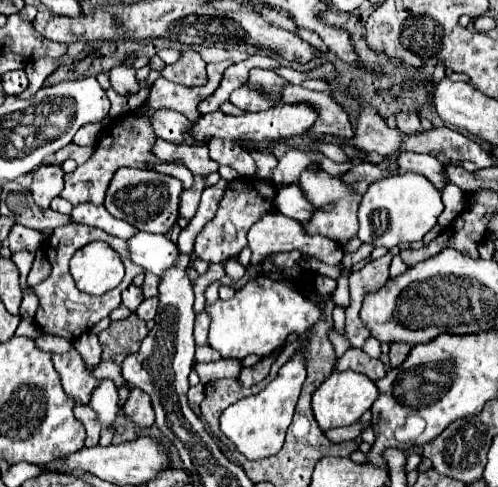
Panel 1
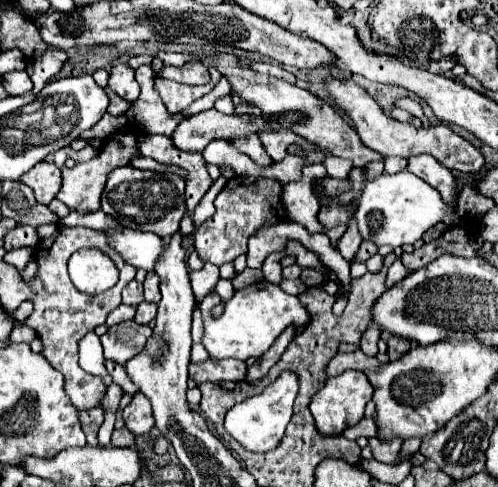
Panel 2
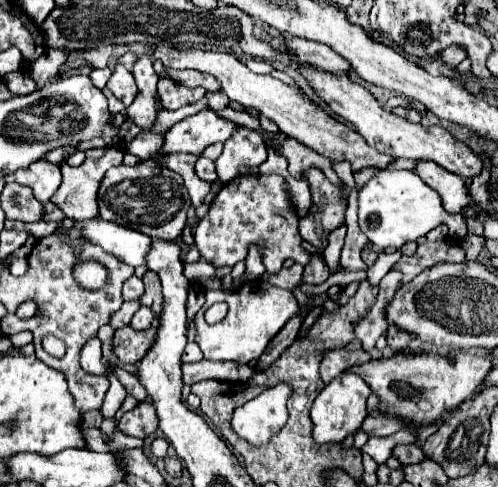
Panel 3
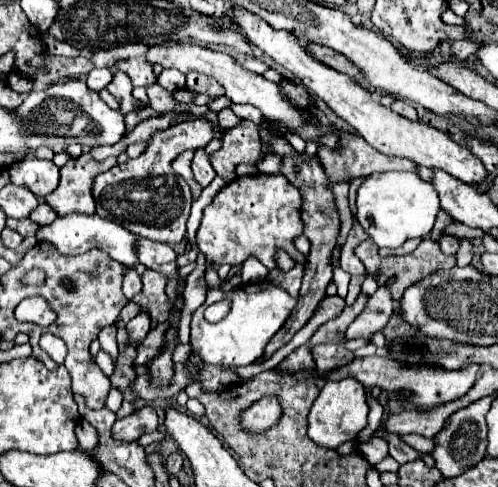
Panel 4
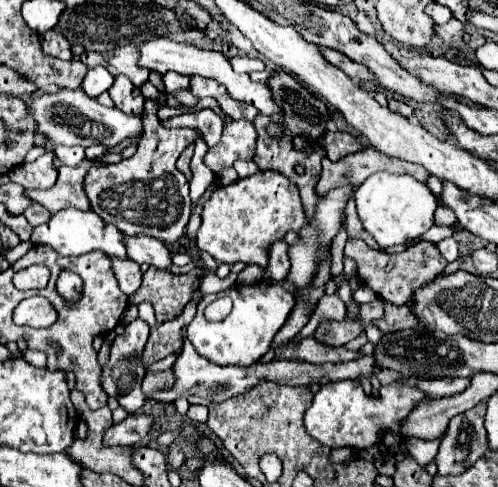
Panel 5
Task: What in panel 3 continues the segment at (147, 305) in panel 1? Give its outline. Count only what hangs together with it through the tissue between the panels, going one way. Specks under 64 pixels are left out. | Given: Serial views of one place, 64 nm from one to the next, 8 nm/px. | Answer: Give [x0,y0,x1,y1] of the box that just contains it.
[130,306,154,330]

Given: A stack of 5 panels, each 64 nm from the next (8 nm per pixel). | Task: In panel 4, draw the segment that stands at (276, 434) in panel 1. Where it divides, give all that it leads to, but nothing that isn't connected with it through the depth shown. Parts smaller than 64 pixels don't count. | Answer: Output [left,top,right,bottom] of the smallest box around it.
[242,398,280,432]

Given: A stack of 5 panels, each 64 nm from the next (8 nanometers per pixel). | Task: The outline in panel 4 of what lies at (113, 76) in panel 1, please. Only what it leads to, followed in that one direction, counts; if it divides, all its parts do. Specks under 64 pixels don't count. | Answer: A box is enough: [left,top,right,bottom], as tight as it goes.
[108,72,140,114]

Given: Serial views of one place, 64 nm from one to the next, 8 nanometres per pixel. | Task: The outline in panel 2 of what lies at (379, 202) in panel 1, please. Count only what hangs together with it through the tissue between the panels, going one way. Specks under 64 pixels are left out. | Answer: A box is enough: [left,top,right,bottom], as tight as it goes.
[356,170,454,248]

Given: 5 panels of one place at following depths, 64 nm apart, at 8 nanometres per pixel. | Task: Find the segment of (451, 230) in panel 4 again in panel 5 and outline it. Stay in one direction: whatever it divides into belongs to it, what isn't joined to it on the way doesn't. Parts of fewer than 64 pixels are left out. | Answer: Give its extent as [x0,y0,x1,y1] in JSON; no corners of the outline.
[408,225,457,246]

